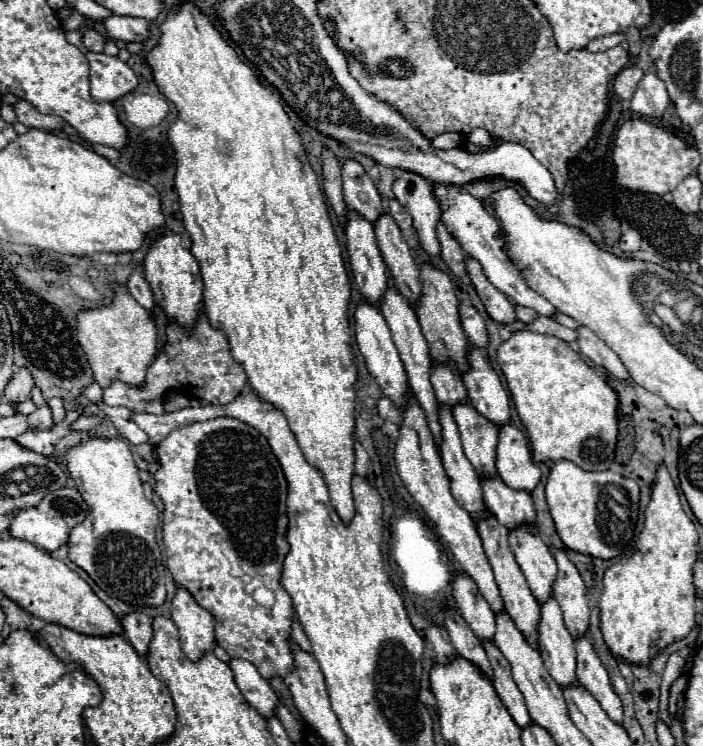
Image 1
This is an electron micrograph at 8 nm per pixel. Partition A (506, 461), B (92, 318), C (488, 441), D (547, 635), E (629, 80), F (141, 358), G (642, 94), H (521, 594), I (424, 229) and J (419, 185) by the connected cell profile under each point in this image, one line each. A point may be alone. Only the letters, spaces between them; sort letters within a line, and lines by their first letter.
A
B F
C
D
E
G
H
I J

